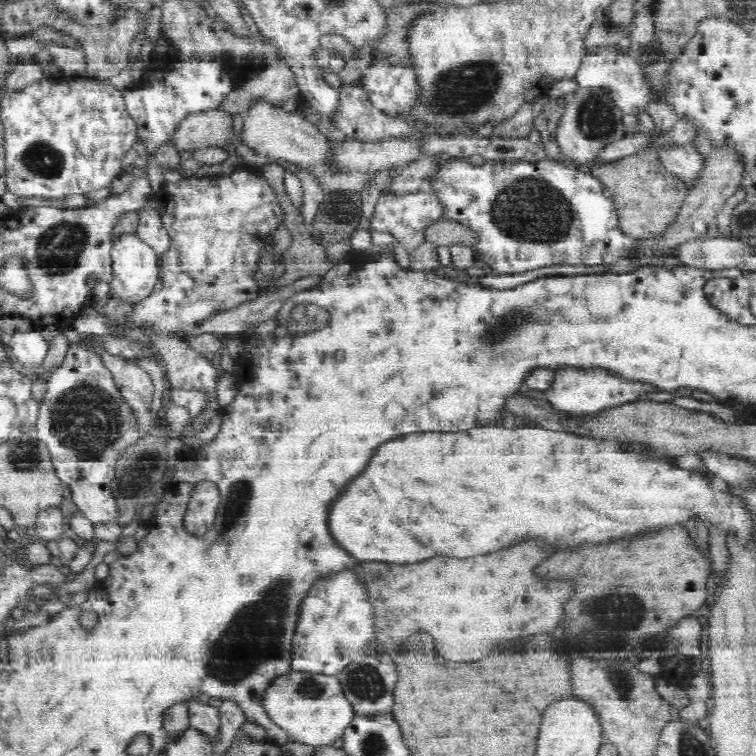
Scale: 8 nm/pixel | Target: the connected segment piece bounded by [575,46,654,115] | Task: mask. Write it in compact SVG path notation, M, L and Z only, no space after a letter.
M618 46L598 47L586 55L576 70L575 80L578 86L604 87L618 108L626 114L636 115L639 111L647 110L654 101L644 85L644 60L634 55L623 55Z

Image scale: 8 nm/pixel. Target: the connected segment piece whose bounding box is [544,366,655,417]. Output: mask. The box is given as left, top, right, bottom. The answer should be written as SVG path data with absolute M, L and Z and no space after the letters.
M557 368L556 378L550 388L544 392L544 398L562 415L575 417L578 414L594 414L608 408L639 399L648 391L655 389L644 383L620 380L602 369L588 372L580 368Z

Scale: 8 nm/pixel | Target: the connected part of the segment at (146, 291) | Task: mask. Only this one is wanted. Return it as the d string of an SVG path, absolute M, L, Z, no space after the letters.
M122 235L113 243L111 267L113 270L110 282L112 298L123 303L136 304L154 293L154 286L160 280L160 255L138 235Z

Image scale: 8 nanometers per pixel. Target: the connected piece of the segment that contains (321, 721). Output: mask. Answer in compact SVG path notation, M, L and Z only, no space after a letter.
M291 670L286 675L276 677L264 688L263 708L280 728L287 732L290 741L310 744L332 744L355 713L343 694L340 681L334 675L312 673L312 671Z

